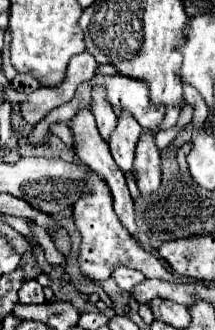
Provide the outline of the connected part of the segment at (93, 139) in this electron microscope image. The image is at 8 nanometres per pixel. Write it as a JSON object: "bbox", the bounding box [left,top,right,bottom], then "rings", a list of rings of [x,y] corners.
{"bbox":[67,109,137,237],"rings":[[[81,109],[81,113],[77,117],[73,117],[73,121],[67,123],[71,133],[73,133],[73,139],[75,139],[75,153],[77,153],[77,159],[87,165],[89,169],[93,169],[97,175],[105,177],[105,181],[109,183],[111,187],[111,193],[115,197],[115,213],[117,217],[121,219],[121,223],[129,229],[129,233],[133,237],[137,237],[137,225],[135,225],[135,213],[133,213],[133,201],[131,201],[131,195],[129,195],[129,189],[127,189],[127,181],[125,181],[125,175],[121,173],[121,169],[117,169],[117,163],[113,161],[111,157],[111,151],[109,151],[109,145],[107,141],[99,135],[97,131],[97,125],[95,125],[95,117],[91,113],[91,109]]]}

